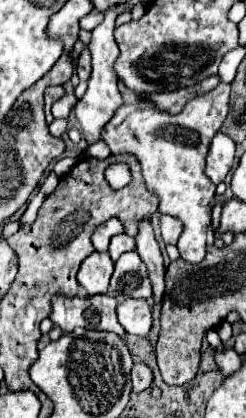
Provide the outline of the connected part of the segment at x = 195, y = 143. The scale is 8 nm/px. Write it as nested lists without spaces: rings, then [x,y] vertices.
[[[219,83],[209,93],[197,95],[183,107],[181,113],[171,115],[157,109],[149,99],[123,103],[111,121],[101,131],[101,141],[111,149],[111,155],[135,155],[141,163],[141,173],[147,189],[159,197],[159,213],[173,215],[183,221],[185,229],[179,237],[177,249],[187,263],[199,263],[205,257],[207,231],[211,225],[211,201],[215,185],[205,175],[205,157],[213,135],[219,131],[229,113],[229,85]]]

